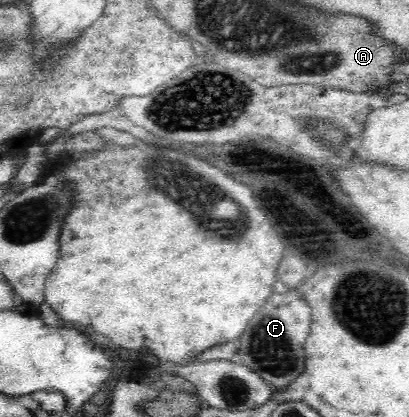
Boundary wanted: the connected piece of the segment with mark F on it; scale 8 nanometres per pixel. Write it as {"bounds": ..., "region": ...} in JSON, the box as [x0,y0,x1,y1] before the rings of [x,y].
{"bounds":[231,289,312,390],"region":[[[288,289],[284,294],[273,292],[261,304],[260,308],[253,314],[253,317],[245,326],[244,332],[237,340],[237,351],[231,361],[242,363],[260,375],[275,390],[285,389],[304,370],[304,346],[305,338],[309,335],[312,326],[312,307],[308,301],[296,290]]]}

